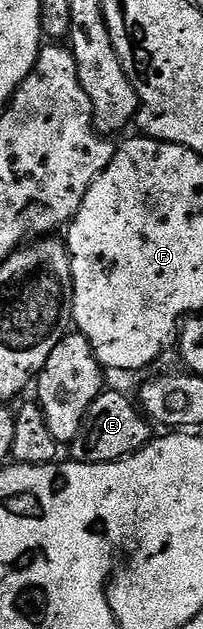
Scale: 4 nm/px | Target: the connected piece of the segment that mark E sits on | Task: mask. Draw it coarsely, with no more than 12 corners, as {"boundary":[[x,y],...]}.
{"boundary":[[103,389],[69,457],[115,462],[143,450],[152,423],[125,394]]}

